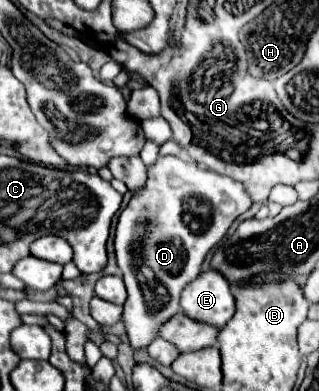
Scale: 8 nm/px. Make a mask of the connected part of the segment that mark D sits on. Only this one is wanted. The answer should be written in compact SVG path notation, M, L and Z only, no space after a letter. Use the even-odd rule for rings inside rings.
M173 155L157 157L155 165L147 169L147 183L139 195L133 195L123 209L115 231L117 265L123 271L127 287L127 301L123 305L123 321L133 349L149 345L157 337L157 329L175 313L181 311L179 295L191 283L201 269L205 255L223 239L231 223L251 207L251 199L243 191L243 185L231 177L211 172L195 161L183 161ZM207 203L211 203L211 223L207 223Z

